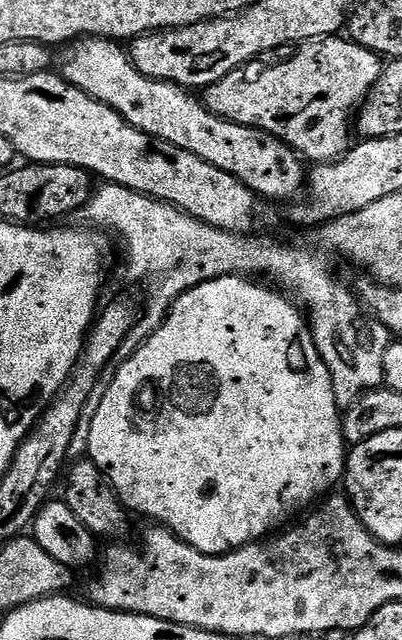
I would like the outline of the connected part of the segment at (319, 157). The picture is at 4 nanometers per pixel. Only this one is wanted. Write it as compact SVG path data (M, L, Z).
M324 37L318 41L308 41L298 45L288 45L278 47L272 51L265 51L258 59L251 59L245 65L233 69L225 77L221 77L221 81L210 83L202 92L201 98L203 106L209 108L217 117L228 119L234 123L240 123L246 127L255 127L258 131L268 131L270 135L276 135L282 143L289 144L294 149L296 155L302 157L304 160L312 159L312 164L334 163L344 153L351 150L353 146L353 138L351 139L351 131L353 135L353 120L356 118L359 108L367 100L367 94L370 93L373 85L381 77L384 66L384 60L376 55L374 51L365 49L360 43L354 42L350 38Z

